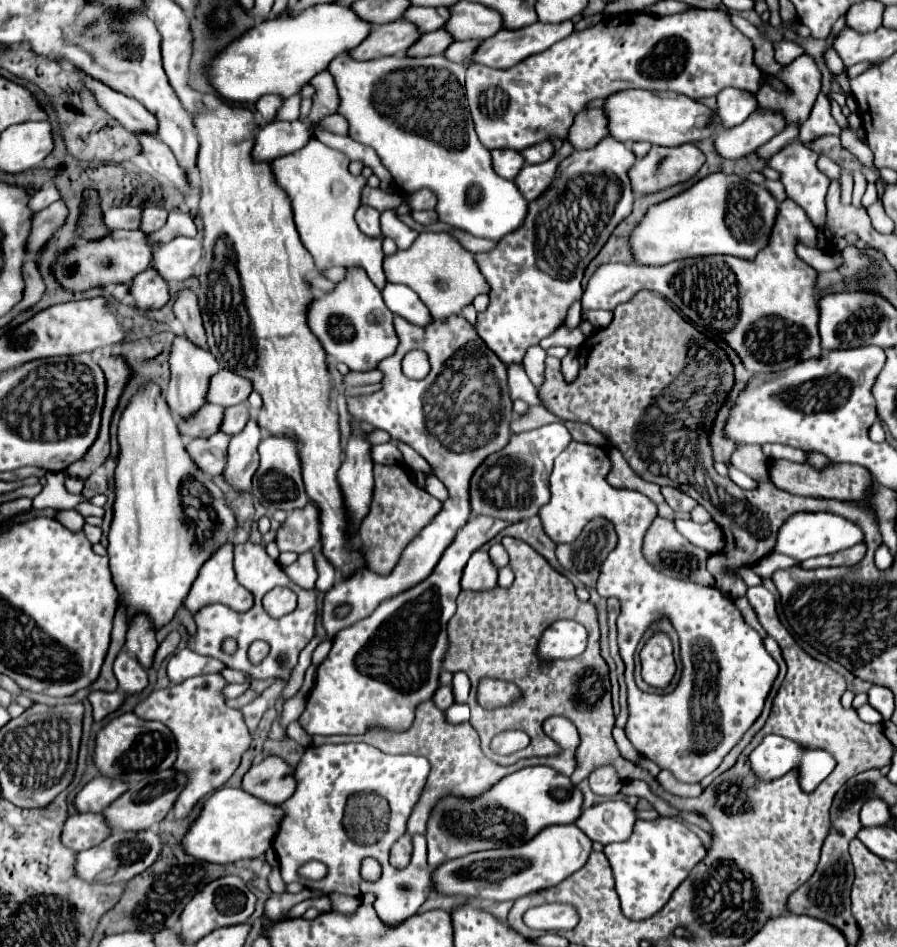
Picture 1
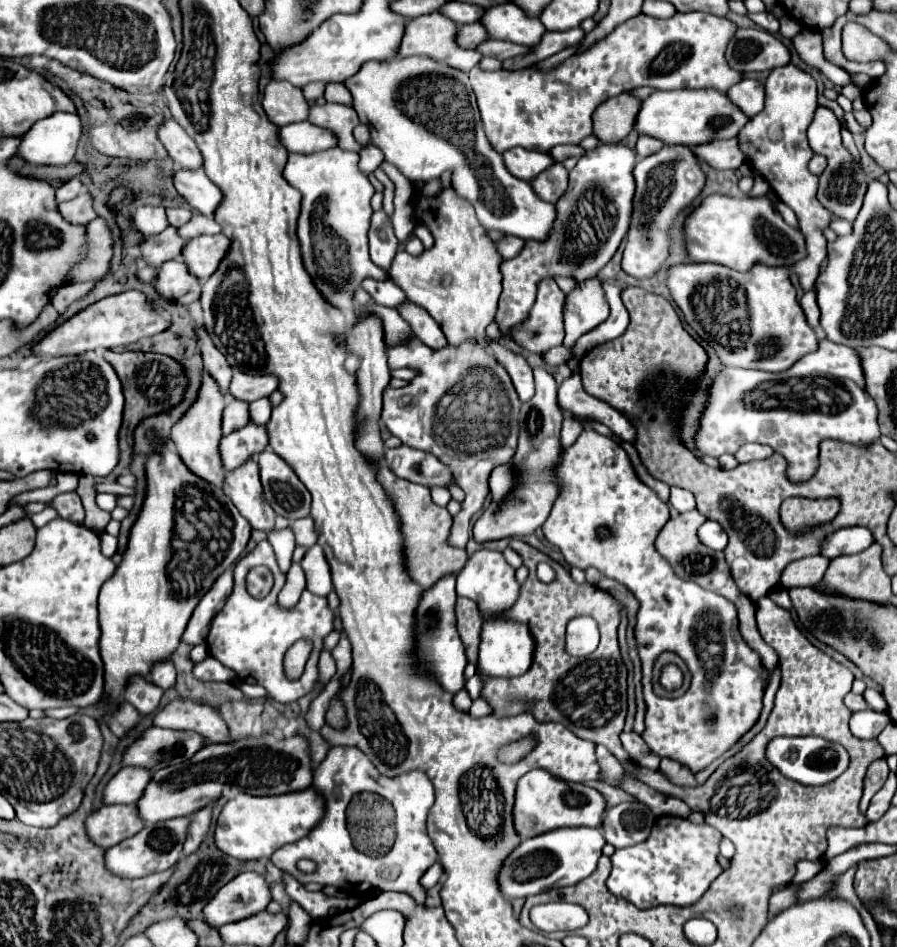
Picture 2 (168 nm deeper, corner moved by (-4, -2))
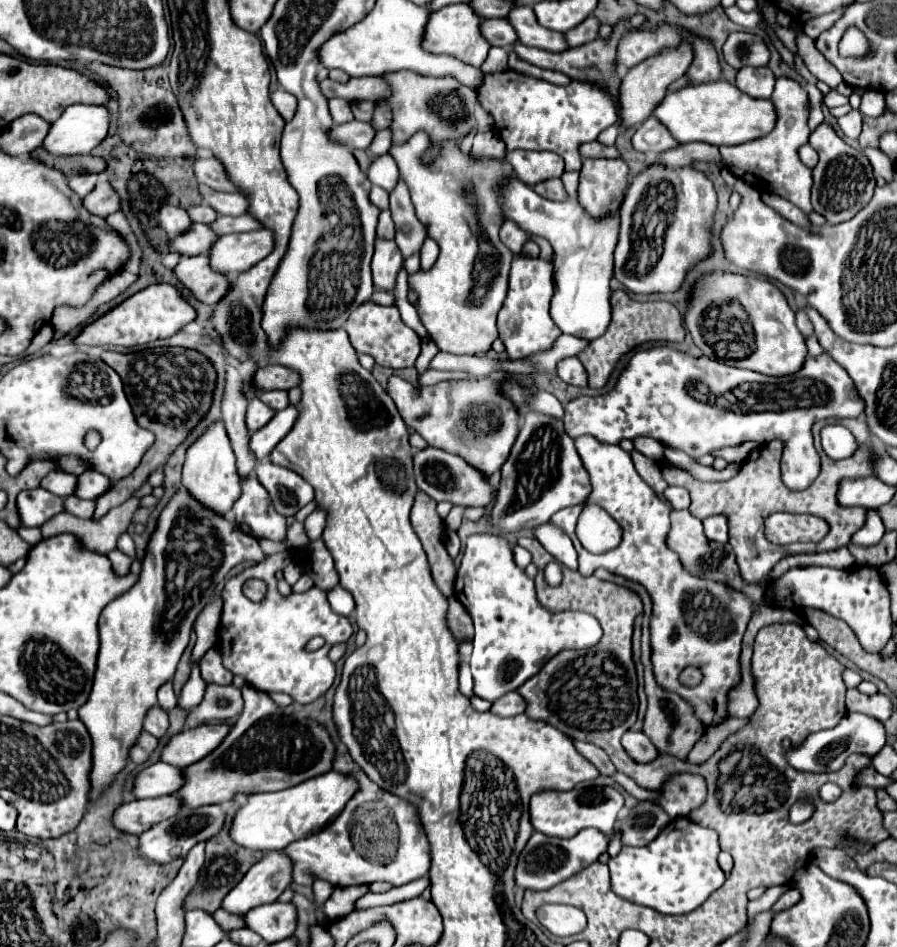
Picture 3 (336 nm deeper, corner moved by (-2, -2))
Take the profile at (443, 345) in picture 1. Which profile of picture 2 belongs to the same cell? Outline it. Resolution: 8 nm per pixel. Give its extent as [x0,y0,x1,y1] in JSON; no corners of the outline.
[382,339,522,547]

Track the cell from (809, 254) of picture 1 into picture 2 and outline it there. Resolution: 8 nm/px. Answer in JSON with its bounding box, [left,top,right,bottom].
[775,199,799,229]

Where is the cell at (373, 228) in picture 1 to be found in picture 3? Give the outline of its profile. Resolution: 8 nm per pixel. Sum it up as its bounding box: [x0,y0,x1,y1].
[372,237,404,291]

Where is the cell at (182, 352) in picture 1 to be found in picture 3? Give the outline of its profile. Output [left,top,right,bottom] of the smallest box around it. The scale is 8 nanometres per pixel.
[182,419,240,515]

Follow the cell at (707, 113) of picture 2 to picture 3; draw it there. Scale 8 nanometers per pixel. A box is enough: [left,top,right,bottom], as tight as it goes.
[654,81,776,147]

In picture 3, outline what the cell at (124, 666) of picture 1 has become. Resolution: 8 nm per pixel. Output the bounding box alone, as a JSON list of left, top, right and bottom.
[144,705,168,737]

